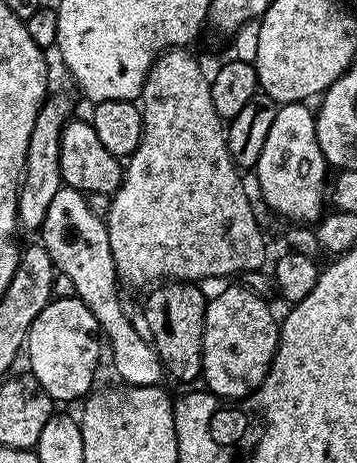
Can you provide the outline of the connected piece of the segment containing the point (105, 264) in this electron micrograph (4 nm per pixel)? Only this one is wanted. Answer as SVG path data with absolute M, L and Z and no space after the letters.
M68 187L55 191L55 199L51 199L51 207L47 207L39 236L40 244L45 246L47 255L51 255L54 270L67 275L67 279L75 283L76 297L87 306L91 315L95 315L100 332L107 342L108 356L109 353L113 356L113 369L125 380L122 382L129 387L160 386L161 377L166 376L165 366L161 364L156 349L143 336L142 330L137 330L129 322L129 317L121 306L121 297L117 294L119 278L109 242L109 227L102 218L95 215L95 211L91 211L91 207L87 207L85 194Z

